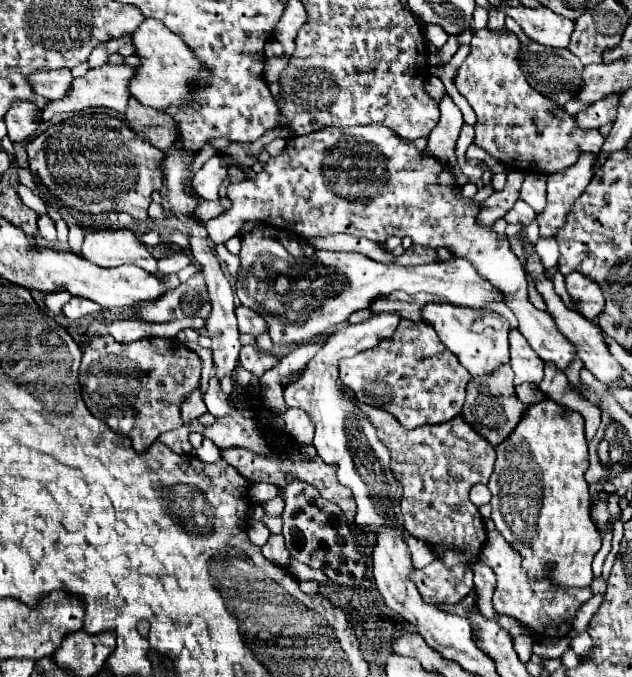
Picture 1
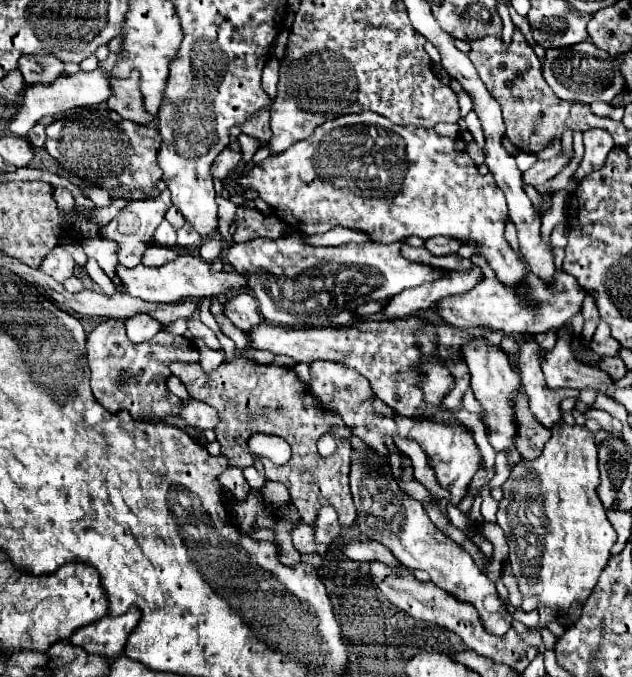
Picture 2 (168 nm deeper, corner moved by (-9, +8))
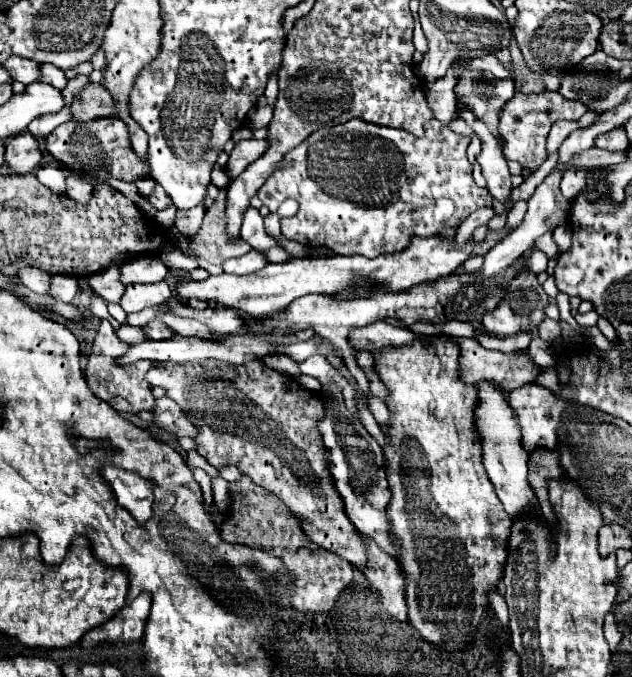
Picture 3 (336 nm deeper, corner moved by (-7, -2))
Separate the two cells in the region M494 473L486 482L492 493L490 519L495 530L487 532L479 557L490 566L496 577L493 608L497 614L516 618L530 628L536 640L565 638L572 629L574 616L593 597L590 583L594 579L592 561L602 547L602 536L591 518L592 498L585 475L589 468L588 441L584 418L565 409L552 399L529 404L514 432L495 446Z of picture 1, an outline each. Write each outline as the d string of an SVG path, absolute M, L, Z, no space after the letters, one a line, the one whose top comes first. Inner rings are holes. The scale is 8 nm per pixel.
M552 399L529 404L514 432L495 446L494 473L486 482L492 493L490 519L496 531L520 554L522 566L531 580L551 580L560 588L586 588L594 579L592 561L602 547L602 536L591 518L592 498L585 475L589 468L588 441L584 418Z
M496 530L487 532L479 559L492 568L496 577L493 594L495 612L516 618L522 626L530 628L536 640L565 638L572 629L572 621L579 608L593 597L590 587L560 588L553 586L551 580L531 580L522 566L520 554Z

